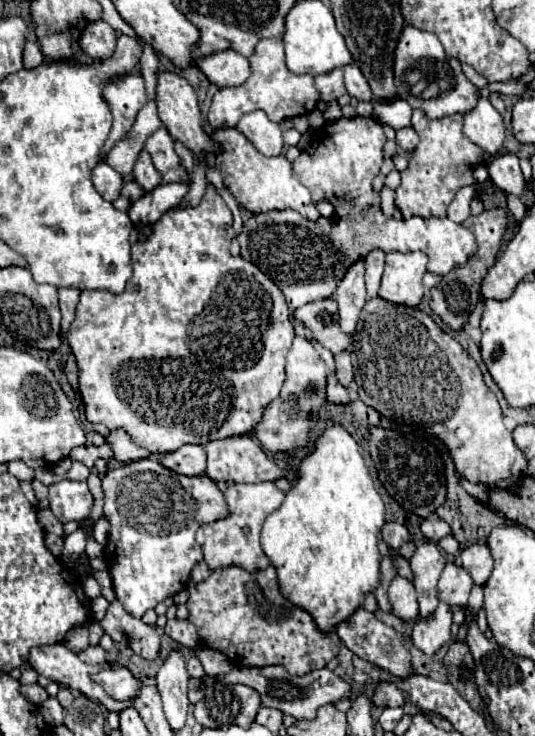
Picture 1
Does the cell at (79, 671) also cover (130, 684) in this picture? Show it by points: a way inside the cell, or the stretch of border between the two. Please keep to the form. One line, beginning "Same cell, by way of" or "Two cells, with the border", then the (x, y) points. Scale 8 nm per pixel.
Two cells, with the border (107, 664), (107, 667), (103, 668), (100, 672), (91, 674), (91, 678), (97, 684), (100, 684), (111, 698), (119, 702), (133, 701)

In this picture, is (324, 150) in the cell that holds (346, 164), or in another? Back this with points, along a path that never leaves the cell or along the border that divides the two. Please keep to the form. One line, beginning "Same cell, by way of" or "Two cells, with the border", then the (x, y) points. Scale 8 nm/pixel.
Same cell, by way of (331, 163)

